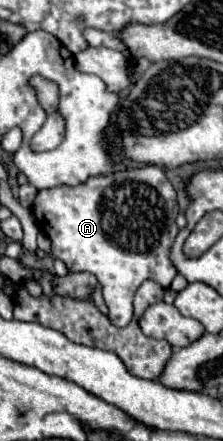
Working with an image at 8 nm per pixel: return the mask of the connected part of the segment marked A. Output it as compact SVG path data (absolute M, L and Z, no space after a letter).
M142 166L96 176L76 188L58 186L40 190L32 204L32 214L42 232L46 232L50 238L54 258L60 258L70 272L90 272L98 278L108 306L108 318L114 326L128 326L132 320L134 292L146 278L158 282L162 288L168 288L176 276L176 268L168 258L168 246L178 234L178 226L174 222L178 214L178 202L172 184L158 166Z

